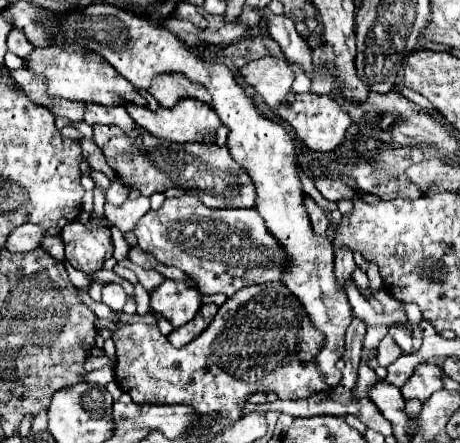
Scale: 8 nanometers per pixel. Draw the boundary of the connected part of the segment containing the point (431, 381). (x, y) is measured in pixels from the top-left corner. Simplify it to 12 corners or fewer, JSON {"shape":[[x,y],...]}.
{"shape":[[418,365],[400,389],[404,399],[424,403],[442,389],[442,367]]}

